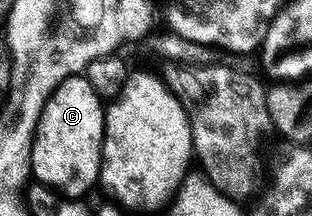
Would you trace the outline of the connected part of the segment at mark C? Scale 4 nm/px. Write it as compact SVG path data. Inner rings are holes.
M82 74L66 78L50 94L32 139L32 176L41 184L73 198L83 197L100 179L106 108Z

